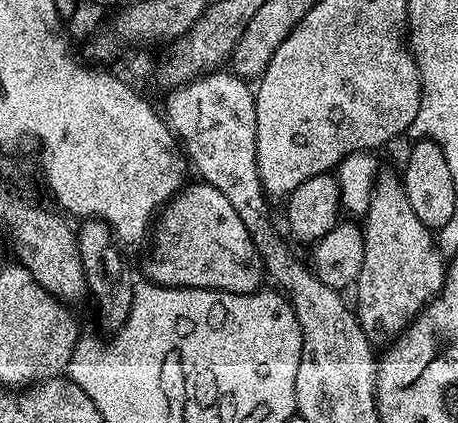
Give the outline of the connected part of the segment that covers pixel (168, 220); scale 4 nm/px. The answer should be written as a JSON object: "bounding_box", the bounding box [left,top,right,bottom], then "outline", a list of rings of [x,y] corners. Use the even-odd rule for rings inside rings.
{"bounding_box":[143,181,266,295],"outline":[[[203,181],[189,182],[159,212],[158,222],[150,235],[152,248],[144,259],[143,278],[159,287],[197,287],[211,291],[229,291],[235,295],[250,295],[261,290],[266,279],[266,268],[260,260],[251,233],[242,225],[242,217],[230,205],[223,193],[218,193],[210,184]]]}

